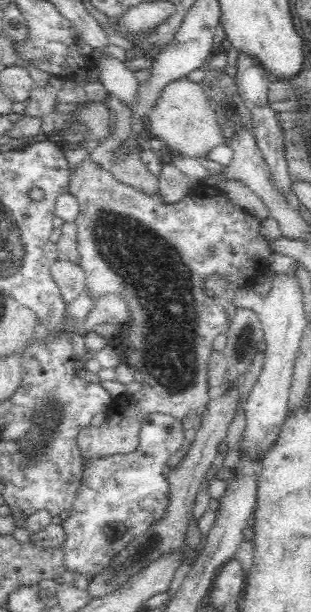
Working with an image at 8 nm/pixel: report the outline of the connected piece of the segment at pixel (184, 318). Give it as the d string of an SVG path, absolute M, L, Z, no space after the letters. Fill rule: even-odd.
M92 159L78 162L77 166L73 168L73 174L70 174L68 179L68 193L72 194L78 202L78 215L74 221L76 222L78 232L79 263L86 272L86 288L87 292L89 292L89 298L95 303L99 302L103 296L112 294L113 296L118 296L125 303L129 320L118 325L114 332L115 337L111 339L107 338L107 340L116 346L122 356L123 363L134 369L138 374L138 378L140 378L143 383L140 391L134 394L125 392L112 399L111 404L109 404L104 411L106 419L103 424L95 427L87 425L77 433L77 443L80 447L80 454L83 458L101 458L101 456L109 456L109 454L137 453L140 448L139 434L145 417L151 413L170 414L183 423L183 430L185 431L186 437L183 447L167 461L169 468L177 468L181 460L183 460L187 452L189 452L191 443L195 441L197 432L199 428L201 428L203 414L205 414L209 402L211 402L208 393L208 358L210 357L210 352L213 350L213 341L215 341L219 333L226 330L229 320L235 316L236 306L233 306L232 303L232 296L235 290L239 288L251 288L261 276L264 276L269 271L269 258L271 258L274 253L270 248L271 242L261 235L261 220L257 217L253 218L253 215L249 213L249 211L233 204L230 200L227 200L227 198L223 198L223 196L211 196L211 200L209 200L209 198L195 198L195 200L193 200L191 196L187 196L187 198L183 198L183 200L177 202L177 204L163 204L158 194L155 194L155 196L147 196L141 191L131 188L128 184L115 180L107 167L101 167L101 165ZM211 276L227 280L227 287L222 290L220 295L207 295L207 285L205 285L205 282L207 282L207 278L211 278Z

